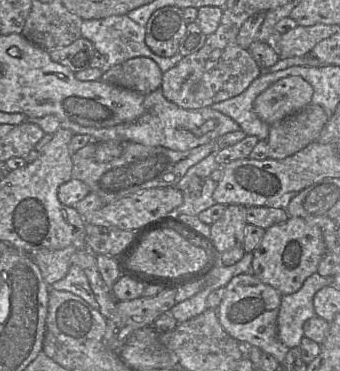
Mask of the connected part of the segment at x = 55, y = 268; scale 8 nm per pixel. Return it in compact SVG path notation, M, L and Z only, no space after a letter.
M70 245L58 250L40 249L37 252L25 253L32 256L32 260L41 270L43 279L51 286L67 275L72 266L71 257L77 251L76 246Z

